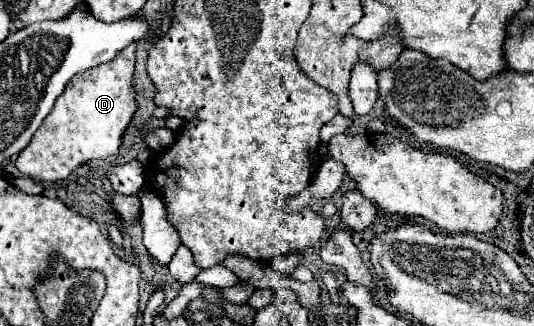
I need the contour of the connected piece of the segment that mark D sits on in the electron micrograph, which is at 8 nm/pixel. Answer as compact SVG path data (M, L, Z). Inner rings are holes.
M128 46L112 62L76 74L56 100L52 114L44 118L44 126L40 126L32 142L18 154L16 168L34 180L58 182L66 180L86 162L116 158L122 136L138 110L132 82L134 64L136 46Z

